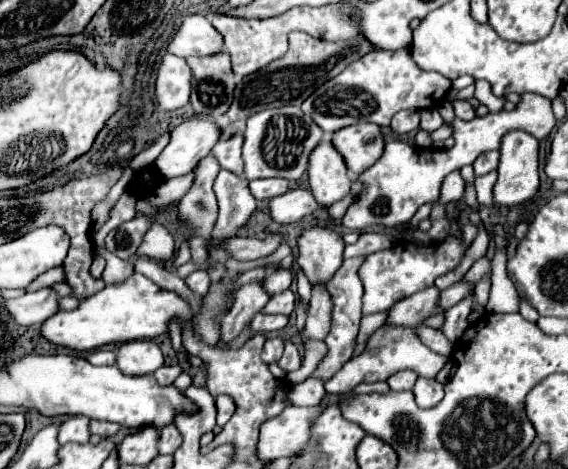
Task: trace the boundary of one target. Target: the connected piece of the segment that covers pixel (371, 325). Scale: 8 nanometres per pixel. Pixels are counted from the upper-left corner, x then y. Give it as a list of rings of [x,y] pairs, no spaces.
[[[382,311],[382,313],[376,313],[376,315],[368,315],[362,319],[362,325],[360,325],[360,337],[358,337],[358,347],[356,347],[356,355],[362,353],[364,345],[366,345],[366,339],[378,329],[384,325],[388,317],[388,311]]]

